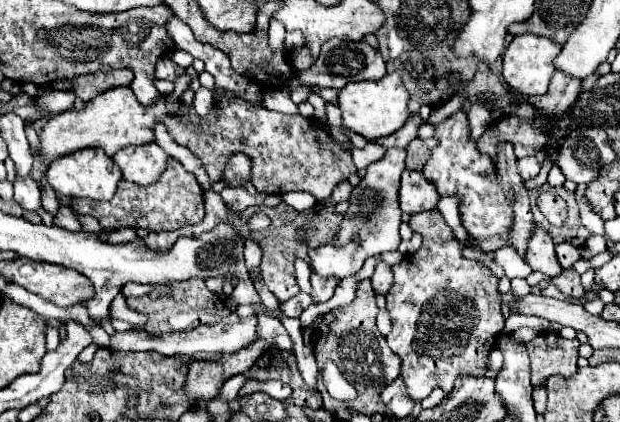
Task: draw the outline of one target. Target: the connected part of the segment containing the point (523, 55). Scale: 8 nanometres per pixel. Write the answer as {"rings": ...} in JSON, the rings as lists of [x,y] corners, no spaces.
{"rings":[[[520,34],[514,36],[514,40],[510,42],[510,46],[504,52],[504,70],[502,76],[508,82],[508,86],[524,96],[536,96],[536,94],[546,94],[548,90],[548,82],[552,78],[552,74],[556,72],[552,66],[552,60],[560,54],[560,46],[552,44],[548,38],[544,36],[536,36],[536,34]]]}

